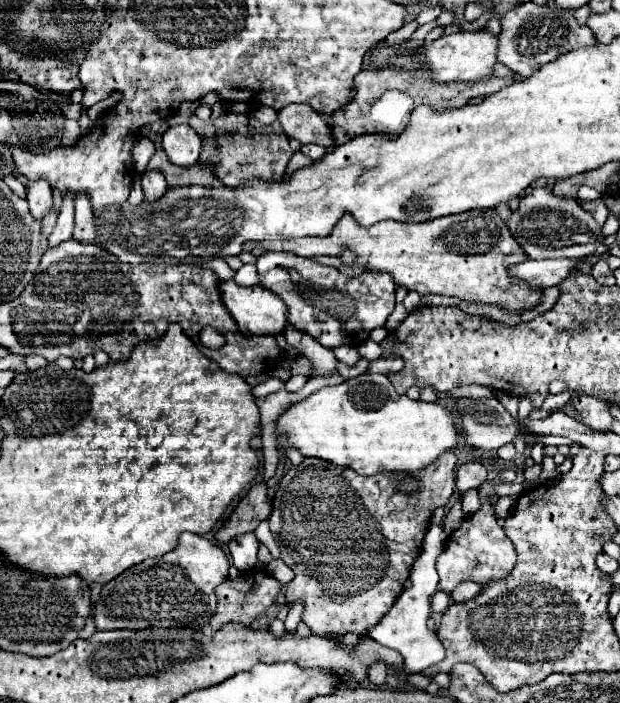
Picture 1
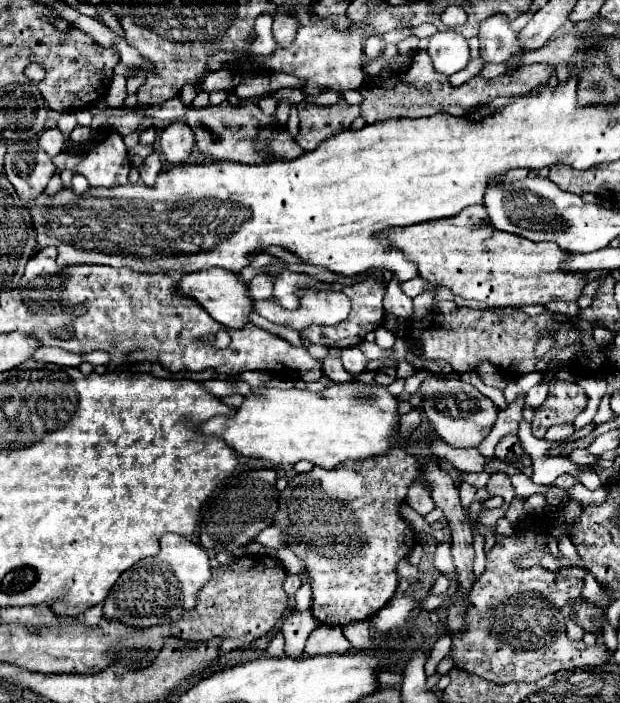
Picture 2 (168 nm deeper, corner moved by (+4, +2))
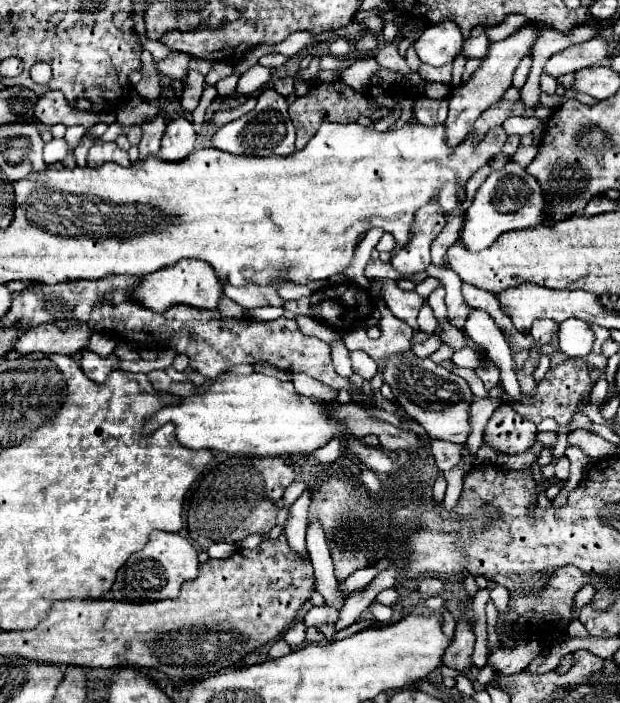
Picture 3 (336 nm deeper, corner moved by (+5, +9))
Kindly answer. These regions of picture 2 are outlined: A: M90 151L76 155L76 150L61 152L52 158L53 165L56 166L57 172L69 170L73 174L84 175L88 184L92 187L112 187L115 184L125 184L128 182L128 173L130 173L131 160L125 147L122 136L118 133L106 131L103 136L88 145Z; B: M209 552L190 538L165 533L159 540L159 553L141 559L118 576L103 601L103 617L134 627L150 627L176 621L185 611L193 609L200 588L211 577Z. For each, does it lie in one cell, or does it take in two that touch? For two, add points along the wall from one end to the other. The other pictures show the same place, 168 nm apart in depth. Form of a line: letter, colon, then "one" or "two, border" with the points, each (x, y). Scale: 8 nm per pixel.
A: one
B: one

